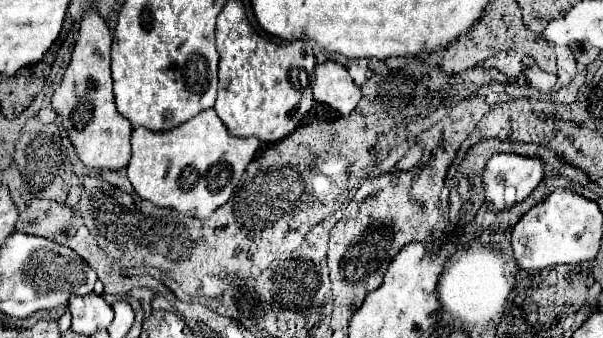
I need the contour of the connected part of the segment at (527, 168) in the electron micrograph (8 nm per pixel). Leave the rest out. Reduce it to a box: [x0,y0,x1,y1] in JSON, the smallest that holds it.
[485,154,543,210]

